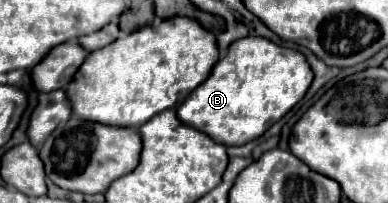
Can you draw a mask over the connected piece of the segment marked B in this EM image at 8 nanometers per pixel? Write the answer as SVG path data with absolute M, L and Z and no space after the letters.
M245 36L245 40L235 40L227 54L213 66L209 78L199 84L177 108L177 118L191 128L209 134L215 142L223 146L243 146L253 138L259 138L271 124L281 120L307 92L313 82L313 72L305 56L297 50L277 46L261 36Z

